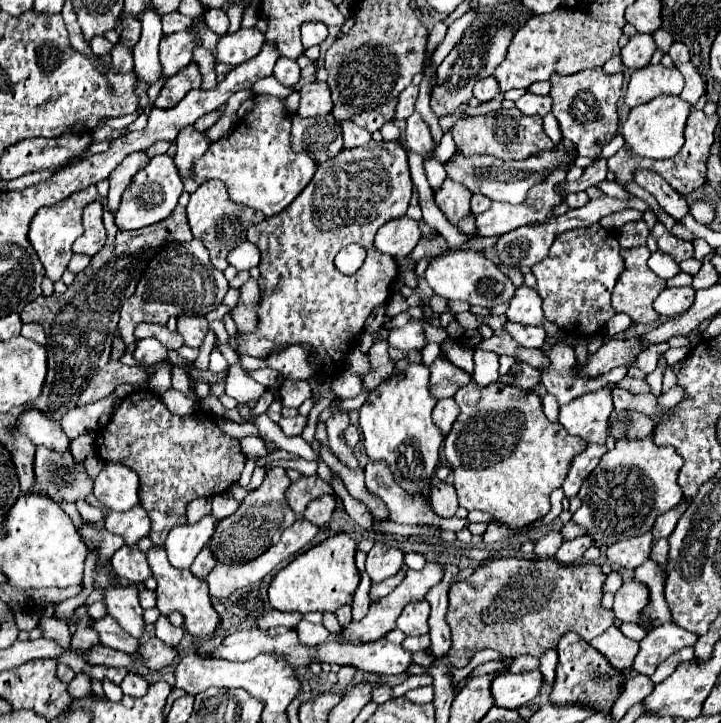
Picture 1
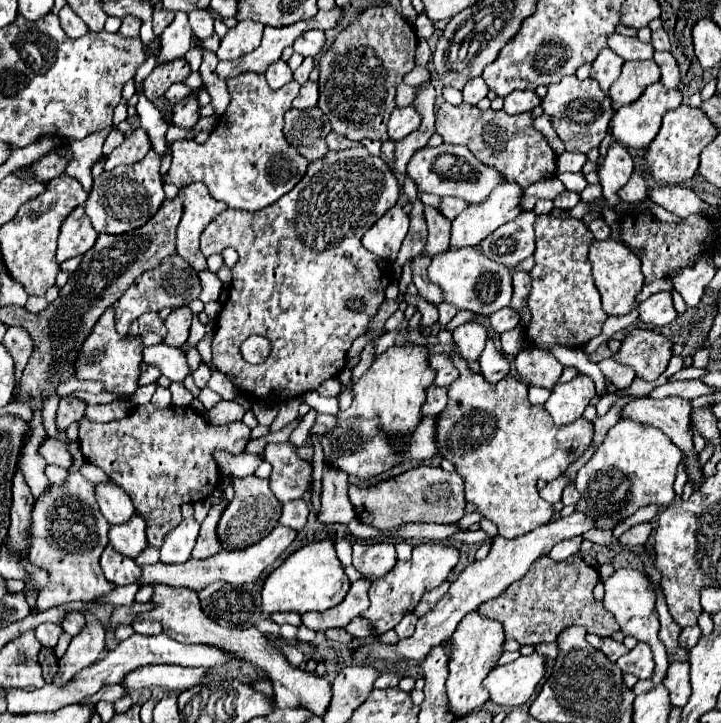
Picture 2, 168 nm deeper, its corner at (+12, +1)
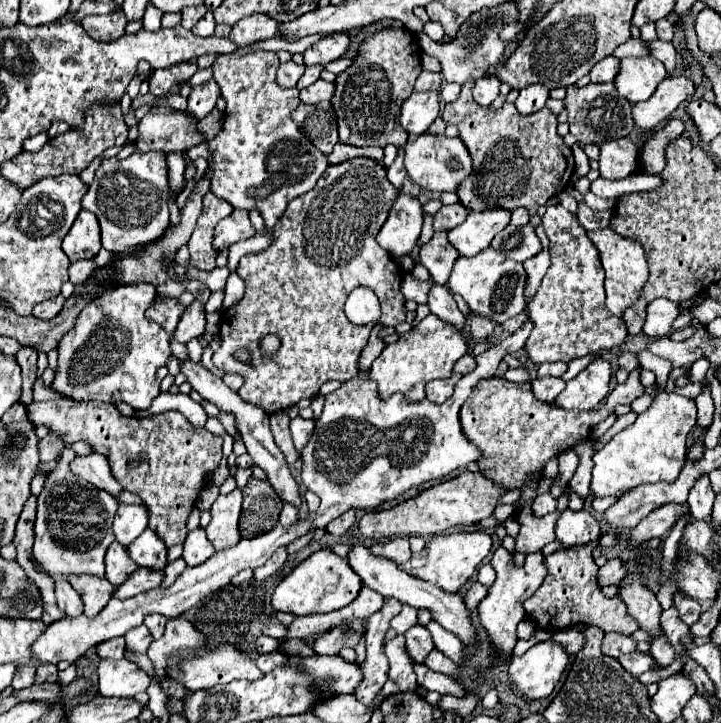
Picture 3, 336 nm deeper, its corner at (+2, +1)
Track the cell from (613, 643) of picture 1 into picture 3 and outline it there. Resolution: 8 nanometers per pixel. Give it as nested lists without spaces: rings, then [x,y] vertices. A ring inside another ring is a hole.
[[[610,632],[602,640],[602,652],[610,658],[618,658],[618,656],[634,652],[634,650],[636,650],[636,642],[630,636],[624,636],[618,632]]]

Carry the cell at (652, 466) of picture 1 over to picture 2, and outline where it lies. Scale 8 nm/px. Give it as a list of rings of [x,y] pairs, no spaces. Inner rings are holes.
[[[622,418],[610,428],[596,454],[578,470],[574,486],[582,498],[576,510],[592,518],[598,530],[614,530],[642,506],[668,506],[676,498],[672,486],[680,460],[682,450],[662,430]]]

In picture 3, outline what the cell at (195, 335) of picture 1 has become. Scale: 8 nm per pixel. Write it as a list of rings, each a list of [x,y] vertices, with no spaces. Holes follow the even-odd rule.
[[[194,300],[184,316],[180,318],[178,322],[178,328],[174,332],[174,340],[182,342],[182,344],[188,344],[192,338],[200,338],[204,334],[204,326],[206,326],[206,320],[204,320],[206,312],[204,312],[204,304],[200,304],[198,300]]]

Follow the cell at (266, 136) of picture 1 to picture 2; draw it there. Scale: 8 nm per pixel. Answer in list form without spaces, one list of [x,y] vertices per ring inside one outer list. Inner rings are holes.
[[[240,74],[226,84],[232,102],[224,118],[218,118],[216,128],[204,144],[178,140],[170,146],[174,160],[164,176],[164,184],[182,188],[192,182],[204,182],[216,200],[226,202],[230,208],[256,212],[290,192],[306,174],[308,160],[282,134],[284,114],[290,110],[300,84],[292,80],[284,88],[272,90],[266,86],[264,74]]]

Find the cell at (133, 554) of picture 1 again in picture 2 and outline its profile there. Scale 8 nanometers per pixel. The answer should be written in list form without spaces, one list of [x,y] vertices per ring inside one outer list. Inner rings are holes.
[[[106,546],[106,550],[102,552],[100,566],[102,566],[104,576],[110,582],[114,582],[116,586],[138,582],[142,576],[142,568],[136,566],[136,562],[132,558],[116,552],[112,546]]]

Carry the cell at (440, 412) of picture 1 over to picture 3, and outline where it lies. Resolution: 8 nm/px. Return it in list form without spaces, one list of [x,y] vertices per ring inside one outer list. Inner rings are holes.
[[[452,374],[452,376],[446,378],[446,380],[430,380],[430,382],[426,384],[426,398],[428,398],[430,402],[436,402],[436,404],[446,402],[446,400],[452,396],[454,384],[456,384],[460,378],[462,378],[462,374]]]

